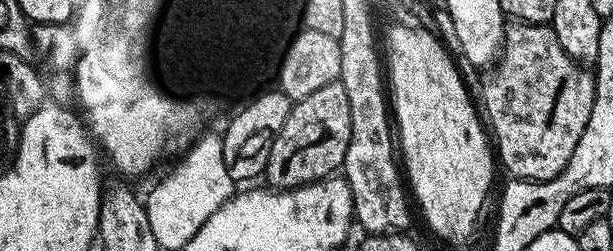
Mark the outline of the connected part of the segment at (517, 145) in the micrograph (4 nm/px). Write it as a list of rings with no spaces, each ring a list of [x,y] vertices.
[[[513,21],[504,31],[502,53],[492,72],[492,79],[484,86],[483,113],[498,151],[499,165],[501,162],[516,180],[548,182],[556,178],[562,168],[566,168],[570,156],[574,156],[574,148],[578,148],[578,140],[590,120],[596,95],[593,71],[576,62],[564,51],[558,42],[558,36],[554,36],[551,25]]]

